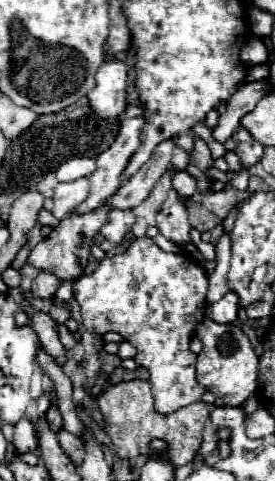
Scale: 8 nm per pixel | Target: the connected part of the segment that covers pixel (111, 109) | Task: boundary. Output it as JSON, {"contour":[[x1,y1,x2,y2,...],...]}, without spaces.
{"contour":[[107,59,95,75,97,85,89,91,89,105,99,117,119,117,125,113,127,67,123,61]]}

